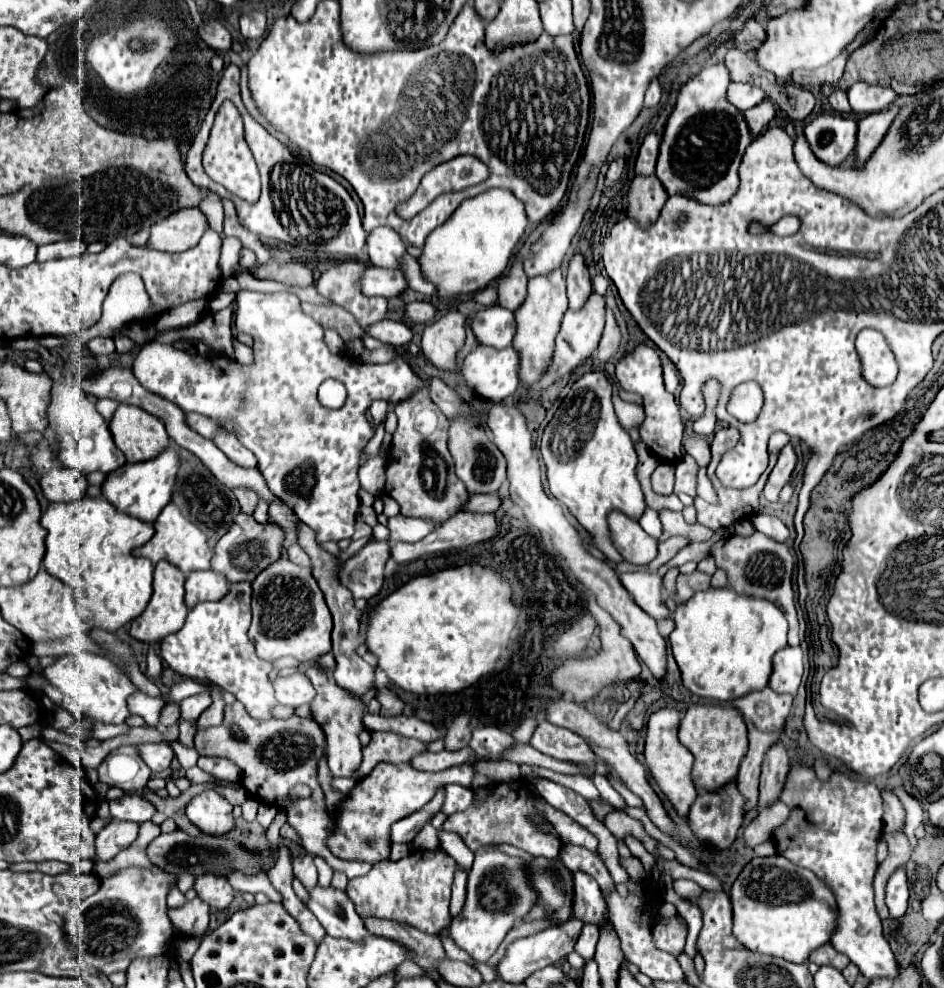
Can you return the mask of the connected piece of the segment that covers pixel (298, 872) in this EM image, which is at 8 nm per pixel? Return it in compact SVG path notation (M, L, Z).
M300 853L292 859L292 865L294 865L294 877L298 877L302 885L316 885L318 871L314 865L314 855Z

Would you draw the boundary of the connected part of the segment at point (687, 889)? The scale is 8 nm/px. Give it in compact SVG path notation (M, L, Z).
M680 879L680 881L674 881L674 891L684 899L684 901L690 901L694 897L702 897L704 895L704 889L694 883L694 881L688 881L688 879Z

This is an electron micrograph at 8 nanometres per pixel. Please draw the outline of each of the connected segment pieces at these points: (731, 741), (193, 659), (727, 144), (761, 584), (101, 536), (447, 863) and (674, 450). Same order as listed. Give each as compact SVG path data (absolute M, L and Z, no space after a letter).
M712 703L690 705L680 721L678 737L696 759L692 769L694 785L708 791L714 791L722 787L726 781L732 781L738 773L742 757L748 751L748 731L742 713L726 705L712 705Z
M230 583L230 591L220 601L204 601L190 609L184 627L160 641L160 657L176 673L190 679L208 679L210 683L236 695L244 703L250 717L258 721L272 719L272 709L278 705L274 697L268 673L272 665L256 655L254 645L248 639L248 627L252 619L250 611L252 585Z
M718 63L718 65L706 65L696 77L692 77L680 89L676 107L674 107L672 115L668 117L668 123L664 129L658 165L656 165L656 175L670 195L674 195L674 193L692 195L692 197L698 195L698 201L718 205L718 203L730 201L734 197L734 193L738 191L738 185L740 185L738 167L740 167L740 161L742 161L746 147L752 143L752 133L750 133L750 127L744 119L744 113L738 111L726 99L726 91L728 91L730 81L732 79L730 79L726 65Z
M756 531L748 537L740 535L730 535L720 539L710 553L716 559L716 565L726 569L728 573L728 585L736 589L738 593L746 595L756 595L756 597L766 597L768 601L774 601L786 615L790 623L788 631L788 645L796 647L800 643L798 637L798 613L794 605L794 589L792 589L792 569L794 569L794 557L792 551L786 543L774 541L766 537L764 533Z
M82 497L82 499L78 499L78 501L70 501L70 503L50 503L50 505L48 505L48 509L46 509L46 511L44 511L44 513L42 513L42 517L40 517L40 525L42 525L42 527L44 527L44 529L46 529L46 531L48 531L48 535L46 535L46 555L44 555L44 567L46 567L46 571L48 571L48 573L54 573L54 577L58 577L58 579L60 579L60 581L64 581L64 587L62 587L62 595L60 595L60 613L58 613L58 629L60 629L60 635L58 635L58 637L56 637L56 639L50 639L50 641L60 641L60 639L70 639L70 641L72 641L72 653L68 653L68 655L69 655L69 654L73 654L73 653L79 653L79 652L82 652L82 651L80 651L80 643L82 643L82 635L84 635L84 633L86 633L86 635L88 635L88 637L90 637L90 633L88 633L88 631L90 631L90 629L92 629L92 628L93 628L93 629L94 629L94 627L102 627L102 629L106 629L106 631L118 631L118 629L120 629L120 627L122 627L122 625L126 625L126 623L130 623L130 621L132 621L132 619L134 619L134 617L138 617L138 615L140 615L140 613L142 613L142 611L144 611L144 609L146 609L146 605L148 605L148 599L150 599L150 595L152 595L152 573L154 573L154 565L152 565L152 561L150 561L150 559L138 559L138 557L134 557L134 555L132 555L132 549L136 549L136 547L142 547L142 545L144 545L144 543L146 543L146 541L150 541L150 537L152 537L152 535L154 535L154 525L152 525L152 523L146 523L146 521L142 521L142 519L136 519L136 517L132 517L132 515L126 515L126 513L122 513L122 511L118 511L118 509L116 509L116 507L114 507L114 505L112 505L112 503L108 503L108 501L106 501L106 499L92 499L92 497Z
M416 849L400 861L378 861L372 865L370 873L356 877L348 883L346 893L356 905L360 917L386 917L394 921L406 921L408 925L418 925L418 929L438 935L450 925L450 889L456 871L466 871L460 867L444 849L422 851Z
M638 345L632 353L628 353L618 365L616 365L616 377L620 385L626 391L638 393L644 399L644 409L646 409L646 421L640 427L640 437L648 445L648 449L664 463L676 463L682 457L682 421L680 421L680 411L678 403L672 393L666 391L664 381L662 381L662 367L660 367L660 357L652 347Z

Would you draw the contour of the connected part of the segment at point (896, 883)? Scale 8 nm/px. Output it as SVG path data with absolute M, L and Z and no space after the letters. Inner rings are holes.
M896 869L896 873L890 877L888 887L886 887L886 905L890 909L892 919L900 919L906 913L909 896L906 873L904 873L904 869Z

